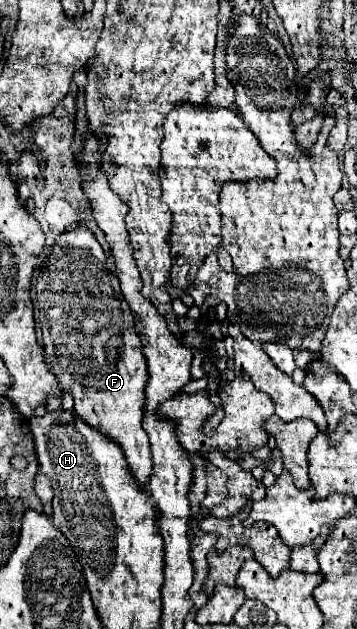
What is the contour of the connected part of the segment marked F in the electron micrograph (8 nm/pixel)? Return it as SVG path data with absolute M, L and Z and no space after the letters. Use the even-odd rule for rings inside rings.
M85 225L59 235L53 247L41 255L41 263L37 263L33 273L37 321L43 333L45 361L51 367L51 373L57 377L59 389L71 393L75 401L73 409L83 421L87 421L87 425L95 427L99 433L121 447L133 477L137 479L139 487L145 489L153 467L149 437L143 429L147 361L143 359L141 339L135 331L135 315L121 295L119 279L105 267L105 261L107 257L101 245Z

